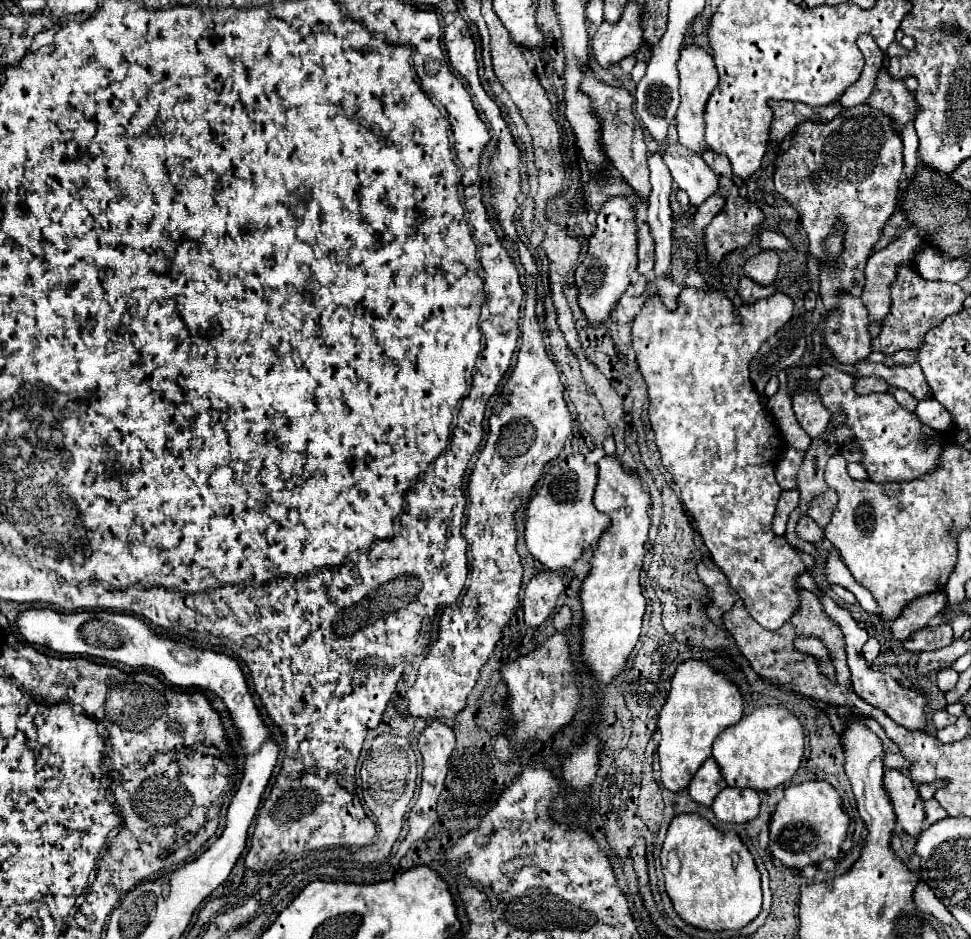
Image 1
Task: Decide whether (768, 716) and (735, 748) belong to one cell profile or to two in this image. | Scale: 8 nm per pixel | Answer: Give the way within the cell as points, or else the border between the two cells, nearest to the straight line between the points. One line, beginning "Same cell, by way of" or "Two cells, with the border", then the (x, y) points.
Same cell, by way of (747, 727)

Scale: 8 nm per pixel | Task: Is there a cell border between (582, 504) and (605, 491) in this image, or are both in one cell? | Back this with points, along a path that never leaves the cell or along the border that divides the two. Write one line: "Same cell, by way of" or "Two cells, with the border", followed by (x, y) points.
Two cells, with the border (596, 546), (611, 524), (611, 518), (607, 514), (600, 512), (593, 503), (599, 474), (597, 464)

